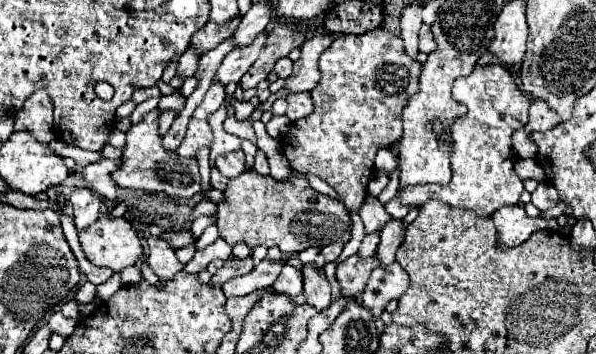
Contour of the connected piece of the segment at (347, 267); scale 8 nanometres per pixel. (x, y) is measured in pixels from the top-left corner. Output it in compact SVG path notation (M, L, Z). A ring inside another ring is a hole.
M352 254L348 260L338 264L336 278L342 286L342 296L346 296L346 298L360 296L362 290L366 288L370 272L378 266L380 266L380 260L376 254L370 258L360 258L358 254Z

